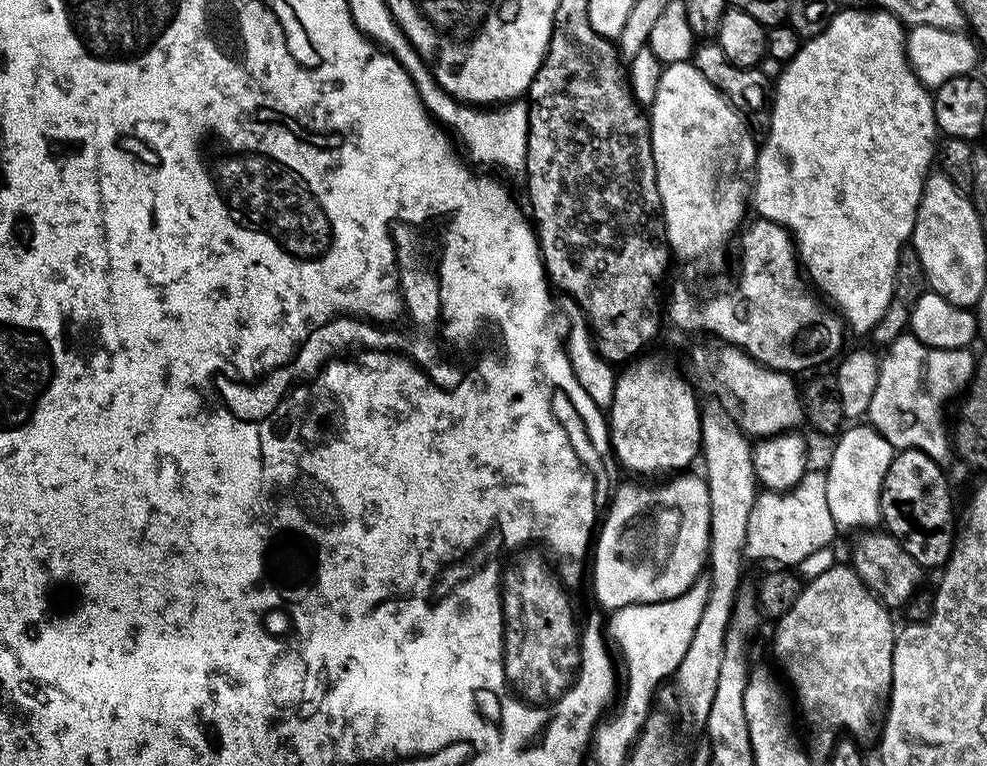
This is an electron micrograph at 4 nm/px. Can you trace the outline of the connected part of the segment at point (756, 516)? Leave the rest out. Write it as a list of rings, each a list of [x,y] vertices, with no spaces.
[[[808,470],[790,491],[777,493],[766,490],[757,497],[748,518],[743,555],[749,561],[770,558],[786,565],[780,566],[792,568],[810,554],[829,547],[836,531],[838,525],[826,502],[824,476]]]

